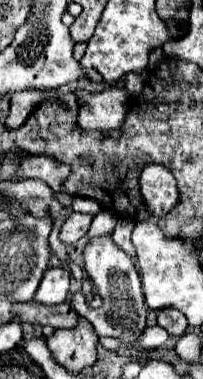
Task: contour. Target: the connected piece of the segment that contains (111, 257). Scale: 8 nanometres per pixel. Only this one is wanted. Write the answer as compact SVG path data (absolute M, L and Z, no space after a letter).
M110 233L88 239L88 243L84 245L82 257L84 257L84 269L88 277L94 281L98 293L102 295L104 305L100 309L88 309L86 313L80 313L80 315L94 325L94 331L98 335L118 337L122 343L126 345L130 343L128 347L132 347L134 339L146 327L146 313L148 313L148 307L142 297L142 289L140 289L140 277L132 259L114 243Z

